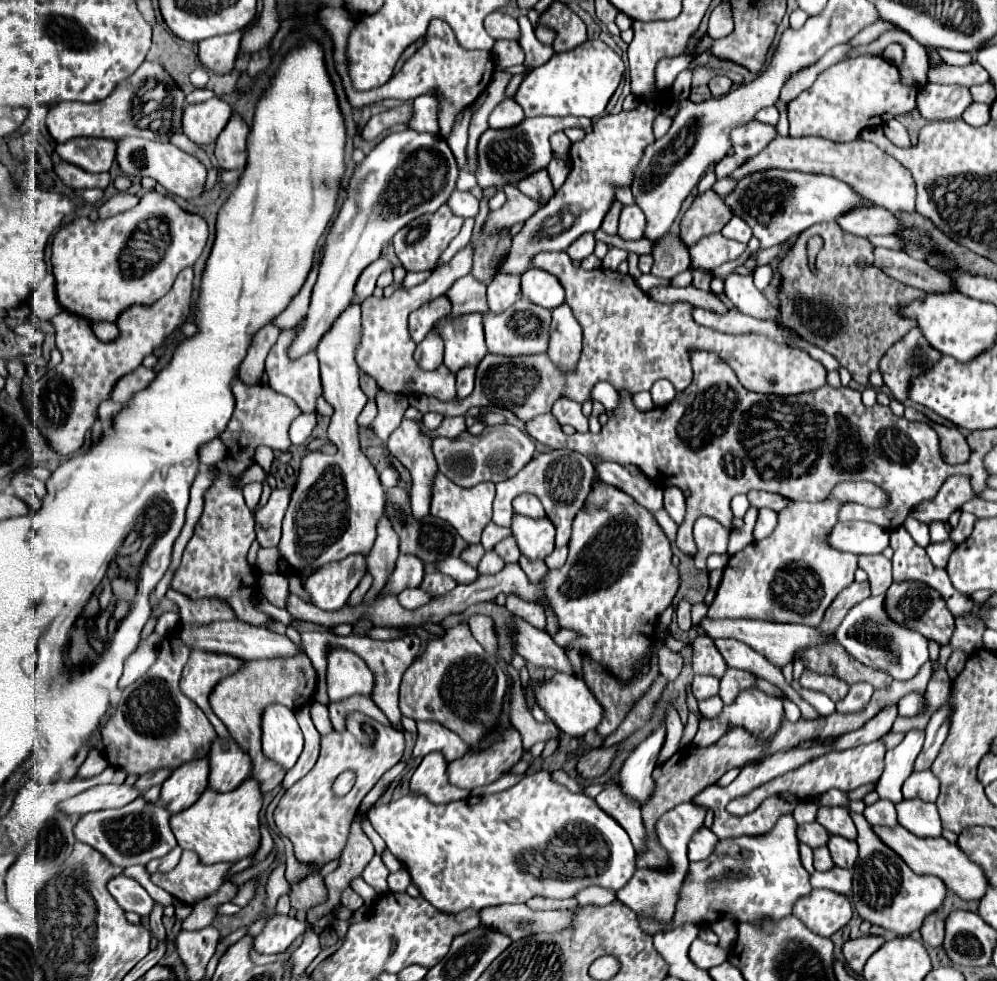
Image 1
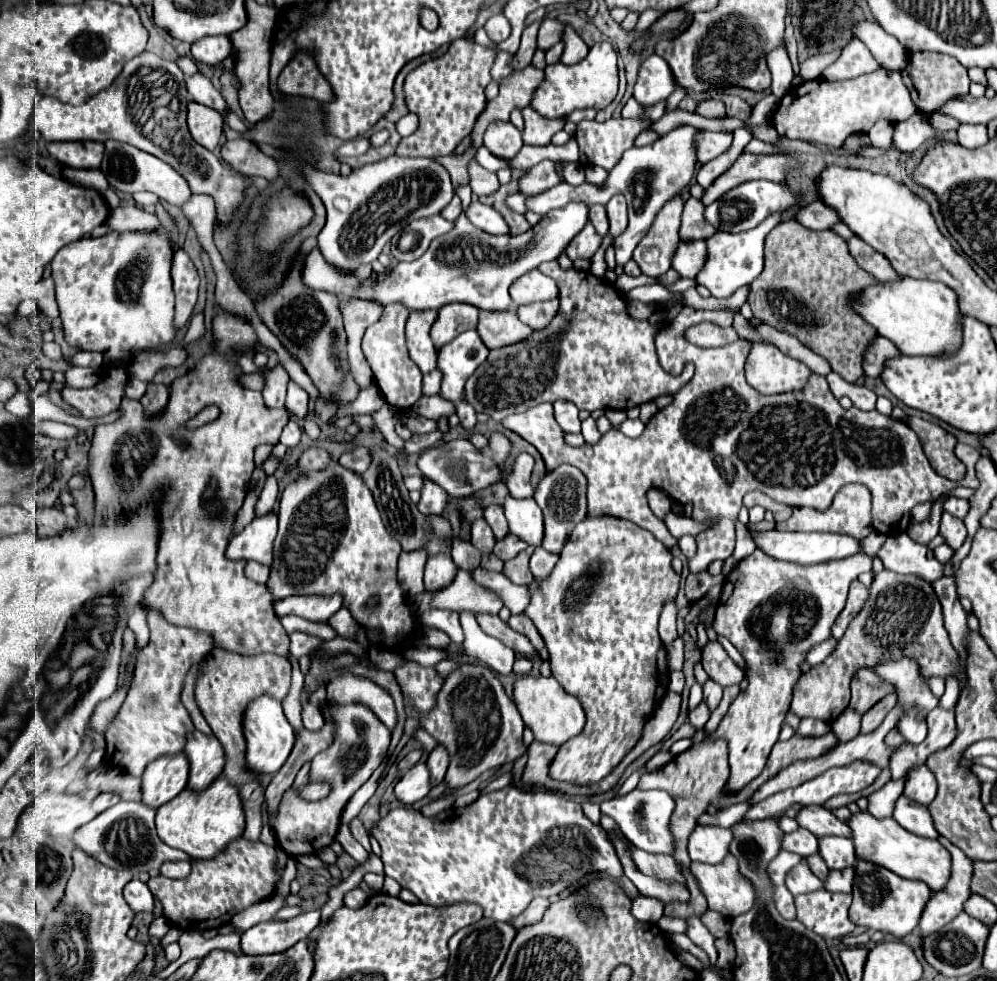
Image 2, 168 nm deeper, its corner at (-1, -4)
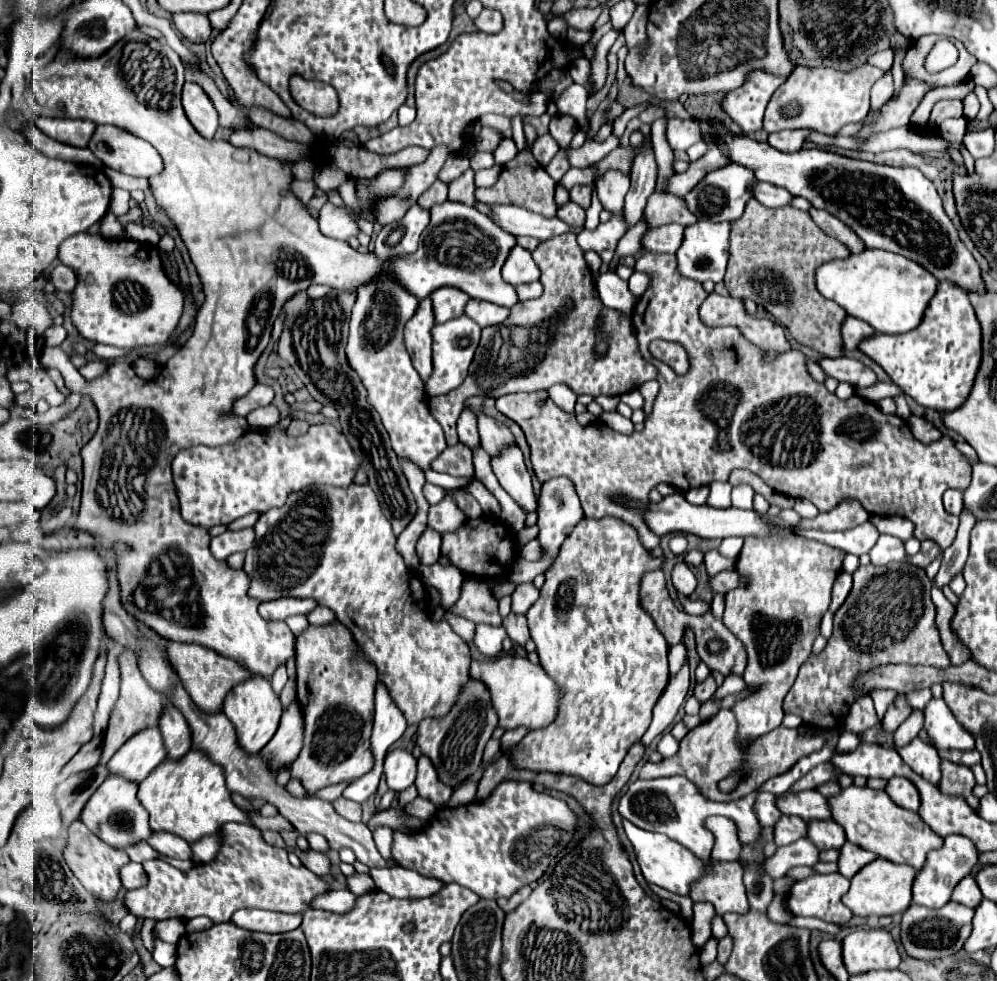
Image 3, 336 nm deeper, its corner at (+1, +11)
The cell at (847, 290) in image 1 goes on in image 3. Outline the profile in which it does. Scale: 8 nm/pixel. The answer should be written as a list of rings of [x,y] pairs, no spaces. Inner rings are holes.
[[[751,200],[739,220],[733,222],[733,240],[725,286],[733,298],[751,298],[765,306],[765,310],[785,326],[791,336],[811,346],[817,354],[827,358],[843,358],[841,326],[847,312],[821,296],[815,286],[815,272],[821,264],[837,258],[847,258],[849,248],[839,240],[827,236],[809,216],[809,212],[789,208],[767,208]]]

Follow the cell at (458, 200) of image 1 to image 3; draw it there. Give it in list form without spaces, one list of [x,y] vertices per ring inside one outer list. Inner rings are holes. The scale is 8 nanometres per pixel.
[[[491,204],[489,218],[501,226],[507,232],[513,232],[517,236],[535,236],[539,240],[549,240],[553,236],[559,236],[563,232],[579,234],[579,228],[569,228],[565,222],[555,218],[543,218],[535,212],[529,212],[525,208],[517,208],[511,204]]]

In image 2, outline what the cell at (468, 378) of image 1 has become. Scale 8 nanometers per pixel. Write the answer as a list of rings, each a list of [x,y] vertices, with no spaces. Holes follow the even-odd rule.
[[[461,401],[461,403],[455,407],[455,411],[457,411],[459,419],[461,419],[461,427],[463,427],[463,429],[467,429],[467,431],[473,431],[473,429],[475,429],[475,425],[477,425],[475,409],[473,409],[469,403]]]

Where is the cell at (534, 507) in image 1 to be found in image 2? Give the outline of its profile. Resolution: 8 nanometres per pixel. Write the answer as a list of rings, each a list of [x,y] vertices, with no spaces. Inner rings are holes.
[[[529,453],[517,455],[513,463],[509,465],[507,475],[505,475],[505,485],[515,499],[533,497],[533,487],[529,483],[531,471],[533,471],[533,457]]]

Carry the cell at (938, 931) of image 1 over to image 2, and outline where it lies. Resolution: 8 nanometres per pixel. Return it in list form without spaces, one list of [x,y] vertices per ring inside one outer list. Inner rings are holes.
[[[939,839],[947,851],[951,853],[953,865],[951,865],[951,879],[947,881],[947,887],[943,891],[931,893],[931,899],[927,901],[927,907],[923,909],[919,929],[921,935],[929,935],[939,931],[943,925],[947,925],[955,915],[963,911],[963,903],[971,895],[971,871],[973,871],[973,861],[963,855],[959,847],[949,843],[947,839]]]

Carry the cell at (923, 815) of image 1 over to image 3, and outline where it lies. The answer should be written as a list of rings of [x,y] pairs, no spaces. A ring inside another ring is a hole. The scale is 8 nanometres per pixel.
[[[891,778],[887,782],[885,792],[889,794],[889,798],[897,806],[901,806],[905,810],[913,810],[913,812],[919,810],[919,804],[921,804],[919,792],[917,792],[917,788],[909,780],[905,780],[905,778]]]

